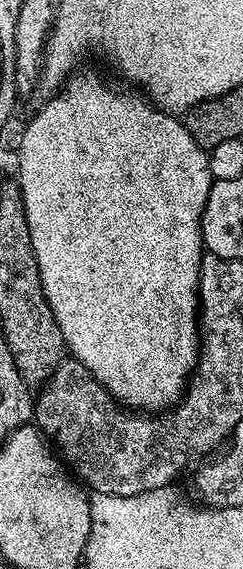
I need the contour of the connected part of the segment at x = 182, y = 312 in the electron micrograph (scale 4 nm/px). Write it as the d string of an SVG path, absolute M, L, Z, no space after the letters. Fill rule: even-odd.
M77 70L66 79L59 91L41 110L21 136L21 157L17 160L16 179L21 186L27 226L31 234L31 246L39 262L39 274L43 282L43 294L59 322L68 355L79 361L94 378L117 400L118 404L142 414L160 414L176 405L186 395L199 355L199 301L197 287L201 273L203 245L201 219L207 206L207 194L211 190L215 173L209 169L210 153L191 138L184 123L176 115L162 112L156 104L139 94L133 86L116 88L105 84L97 72Z

